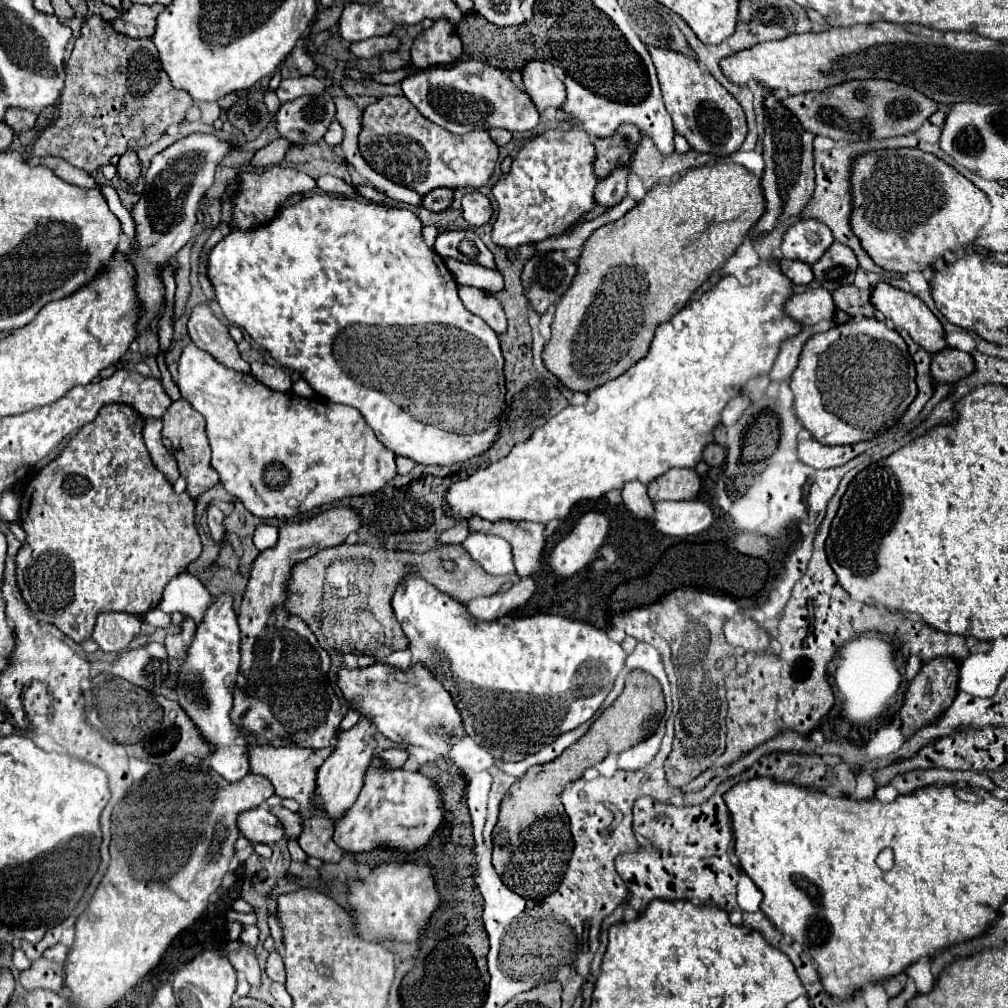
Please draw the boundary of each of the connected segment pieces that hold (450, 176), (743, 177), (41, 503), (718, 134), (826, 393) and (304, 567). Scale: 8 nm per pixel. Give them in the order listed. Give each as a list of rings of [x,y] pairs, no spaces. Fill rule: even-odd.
[[[384,96],[370,104],[364,110],[358,140],[364,160],[378,174],[422,196],[434,188],[480,188],[490,180],[498,160],[498,146],[488,132],[454,136],[426,120],[404,96]]]
[[[718,162],[712,168],[690,168],[682,178],[652,188],[636,208],[620,220],[600,226],[584,242],[582,256],[576,262],[578,272],[556,306],[552,338],[542,352],[544,366],[570,392],[590,392],[624,374],[646,356],[654,330],[680,312],[710,274],[728,262],[762,214],[764,196],[760,178],[734,162]]]
[[[108,404],[23,490],[20,522],[28,536],[16,556],[20,592],[38,620],[58,626],[74,642],[90,638],[94,620],[102,612],[116,610],[144,616],[154,610],[164,586],[200,556],[194,500],[186,492],[176,494],[150,458],[144,466],[142,456],[146,456],[146,446],[140,416],[128,404]]]
[[[650,46],[648,50],[658,70],[658,80],[662,86],[666,110],[674,120],[674,130],[688,140],[692,150],[700,154],[728,156],[736,152],[746,138],[748,126],[746,116],[734,96],[710,72],[704,72],[696,60],[656,46]]]
[[[876,318],[832,326],[826,332],[810,336],[790,382],[798,420],[826,446],[848,446],[872,440],[892,428],[918,394],[914,382],[916,370],[908,360],[904,338]],[[870,372],[884,374],[884,382],[870,382],[880,380],[870,378]]]
[[[340,544],[334,548],[326,548],[294,566],[288,586],[286,608],[290,610],[290,614],[300,616],[308,624],[308,628],[318,636],[318,642],[326,652],[350,652],[356,656],[368,654],[376,658],[386,658],[390,652],[404,650],[408,646],[408,638],[400,628],[390,602],[396,584],[412,572],[420,574],[440,592],[452,596],[462,604],[472,598],[492,596],[504,582],[518,582],[516,574],[486,574],[482,566],[464,552],[462,546],[428,550],[426,554],[412,554],[400,550],[372,548],[366,544]],[[442,558],[454,560],[456,570],[444,572]]]

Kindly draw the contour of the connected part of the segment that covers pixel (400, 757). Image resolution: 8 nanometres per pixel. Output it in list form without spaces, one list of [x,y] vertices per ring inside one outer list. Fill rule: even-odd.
[[[394,748],[394,750],[384,750],[384,752],[380,752],[376,758],[382,760],[382,768],[400,768],[400,766],[406,762],[408,752]]]

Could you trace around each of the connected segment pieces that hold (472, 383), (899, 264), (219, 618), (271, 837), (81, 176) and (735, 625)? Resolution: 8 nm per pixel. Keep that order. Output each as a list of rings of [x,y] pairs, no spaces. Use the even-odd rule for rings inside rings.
[[[312,194],[302,198],[298,204],[284,206],[278,210],[278,216],[258,228],[250,230],[240,230],[234,228],[228,236],[224,236],[208,254],[208,278],[214,286],[216,300],[228,318],[228,322],[240,326],[246,330],[262,348],[270,352],[274,360],[278,360],[284,368],[292,368],[302,374],[302,378],[326,400],[338,402],[338,404],[348,404],[360,410],[364,420],[370,424],[378,440],[390,448],[392,452],[400,456],[408,456],[418,464],[438,464],[438,466],[450,466],[458,464],[464,460],[470,460],[474,456],[480,456],[480,452],[486,452],[492,448],[492,444],[500,436],[498,428],[498,416],[502,414],[506,406],[506,384],[504,384],[504,356],[500,350],[500,340],[492,332],[492,328],[478,316],[470,314],[462,300],[458,298],[458,284],[454,276],[450,276],[450,270],[444,264],[444,258],[438,256],[432,248],[428,248],[422,240],[422,222],[420,218],[406,208],[394,208],[386,204],[376,204],[376,202],[364,202],[356,198],[344,198],[344,196],[330,196],[330,194]],[[292,334],[300,334],[298,342],[294,344]],[[384,358],[394,358],[396,366],[400,368],[400,380],[396,388],[390,388],[392,384],[386,382],[390,376],[388,372],[384,374],[384,380],[376,380],[376,386],[372,386],[372,374],[378,372],[380,360]],[[408,378],[416,378],[412,384],[418,388],[418,396],[414,396],[416,390],[408,388],[410,384]]]
[[[914,148],[858,156],[852,170],[852,230],[870,258],[892,272],[920,272],[946,252],[964,250],[988,222],[990,202],[958,170]]]
[[[220,596],[204,614],[202,624],[196,630],[194,642],[188,648],[186,660],[182,660],[176,698],[186,714],[196,722],[204,738],[218,746],[218,750],[206,758],[210,766],[226,780],[238,782],[248,774],[248,756],[246,744],[254,742],[254,736],[248,736],[240,726],[230,720],[232,710],[232,688],[236,682],[240,666],[240,628],[238,618],[232,610],[232,596]]]
[[[262,806],[242,812],[238,818],[238,826],[240,826],[240,834],[254,844],[256,842],[274,844],[280,838],[284,838],[282,822]]]
[[[44,156],[44,158],[40,160],[40,164],[52,168],[62,180],[66,180],[66,182],[70,182],[70,184],[74,184],[74,186],[80,186],[80,188],[94,188],[94,186],[96,186],[94,178],[92,178],[88,172],[70,166],[70,164],[64,162],[62,158],[56,158],[56,156],[50,156],[50,158],[48,158],[48,156]]]
[[[736,614],[724,624],[724,636],[730,646],[744,648],[744,652],[764,652],[770,646],[768,632],[744,614]]]

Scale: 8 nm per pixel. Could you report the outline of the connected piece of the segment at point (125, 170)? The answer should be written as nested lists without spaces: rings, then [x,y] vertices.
[[[128,150],[126,154],[120,156],[118,162],[118,176],[126,180],[128,184],[134,184],[140,178],[140,160],[134,150]]]

